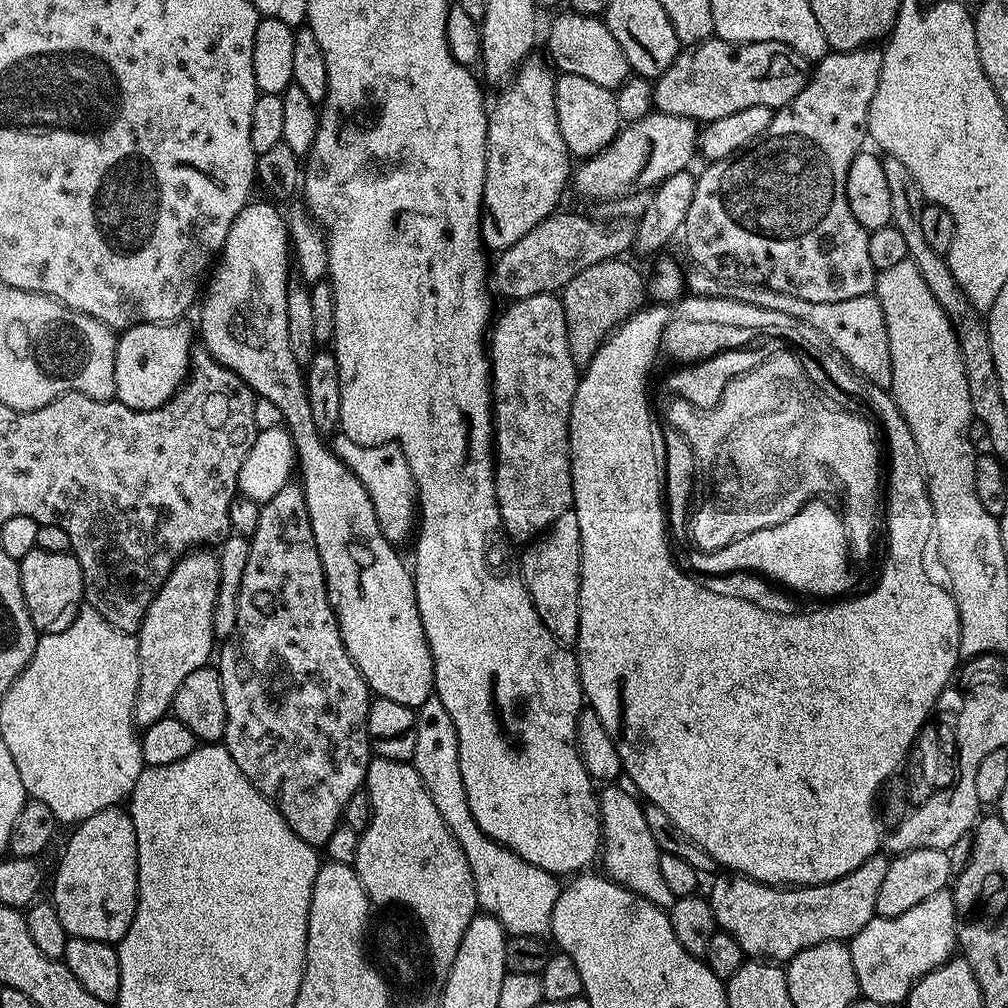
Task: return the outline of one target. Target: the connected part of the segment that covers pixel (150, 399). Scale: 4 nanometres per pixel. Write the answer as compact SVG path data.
M184 322L136 324L133 328L123 329L116 341L116 353L114 354L115 399L139 412L154 410L165 404L178 391L190 371L190 357L194 351L192 336L194 340L193 329L191 332Z

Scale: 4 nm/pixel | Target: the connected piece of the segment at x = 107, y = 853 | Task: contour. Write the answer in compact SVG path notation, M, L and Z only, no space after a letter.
M123 807L107 808L75 825L72 837L60 856L56 877L51 877L50 903L58 910L58 919L68 931L69 937L77 936L115 945L126 934L136 913L136 835L134 822Z

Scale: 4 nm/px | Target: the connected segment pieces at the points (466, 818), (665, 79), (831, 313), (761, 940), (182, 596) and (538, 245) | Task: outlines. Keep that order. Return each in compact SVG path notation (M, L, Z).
M431 699L416 709L416 729L418 742L414 746L411 763L415 764L430 798L434 798L434 806L438 806L438 814L442 814L442 822L454 834L458 846L462 846L462 854L466 854L466 862L470 862L470 870L476 887L476 903L487 915L493 916L508 936L539 936L547 937L552 930L554 902L558 902L562 884L552 873L518 858L506 846L494 842L474 822L470 814L470 806L466 802L466 786L462 782L462 770L458 762L458 734L454 730L454 722L450 722L450 714L446 714L446 706L438 699Z
M713 38L676 53L671 66L661 76L655 77L652 103L655 111L685 116L697 122L726 118L726 114L738 114L738 110L750 110L750 106L766 106L775 110L786 107L808 85L809 75L809 60L782 42L731 44Z
M697 268L693 269L692 273L690 271L687 273L686 288L694 296L742 301L758 306L762 310L778 310L778 314L790 314L790 318L808 316L806 323L814 330L818 330L822 338L826 338L828 345L838 350L838 354L842 354L844 361L852 365L855 372L865 376L874 386L886 389L892 387L890 340L886 338L886 320L875 294L846 298L846 302L806 302L806 298L794 298L790 294L782 294L766 286L727 283Z
M877 854L866 858L858 870L850 870L842 878L825 884L809 884L807 886L773 886L760 884L757 880L751 880L749 876L737 876L735 874L717 875L712 889L706 892L708 905L714 910L717 929L730 938L738 941L742 946L745 957L763 958L768 962L787 962L797 956L802 950L810 946L818 946L822 942L831 940L851 941L852 937L866 926L876 915L876 903L878 902L878 890L886 879L889 857Z
M193 550L182 557L150 602L138 633L138 694L134 706L137 729L150 727L172 711L174 694L194 670L213 659L214 606L218 602L220 557L212 550Z
M557 211L547 216L530 234L518 238L514 246L499 253L495 257L490 268L490 288L497 297L505 296L505 301L521 300L530 298L534 294L546 294L547 292L559 293L574 278L574 274L582 274L586 266L594 266L603 260L614 260L625 255L627 248L631 249L636 243L636 224L631 219L600 219L588 216L579 216L576 212Z

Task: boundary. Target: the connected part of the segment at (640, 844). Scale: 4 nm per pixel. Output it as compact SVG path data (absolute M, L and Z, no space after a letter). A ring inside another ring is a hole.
M604 786L599 789L600 797L600 831L602 833L603 871L615 884L629 888L634 894L645 896L651 904L659 908L669 909L676 901L675 894L666 886L662 878L660 865L660 848L654 842L654 834L650 834L650 826L646 826L644 804L639 799L617 786Z

